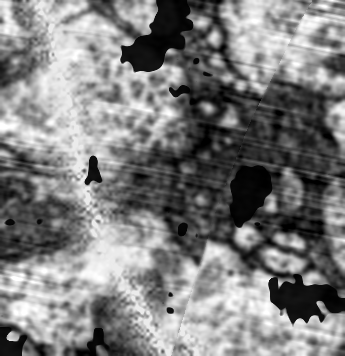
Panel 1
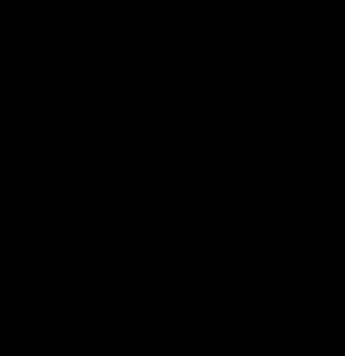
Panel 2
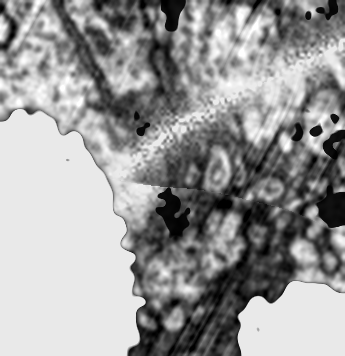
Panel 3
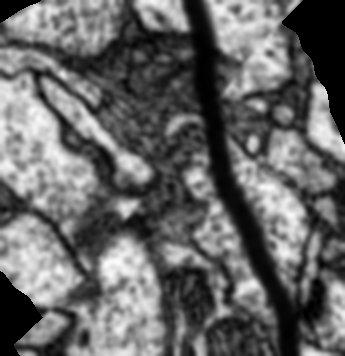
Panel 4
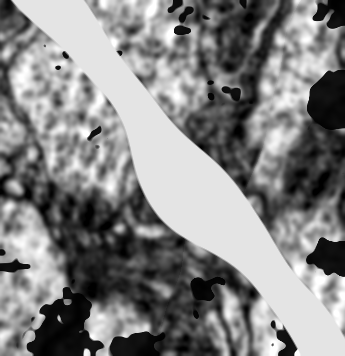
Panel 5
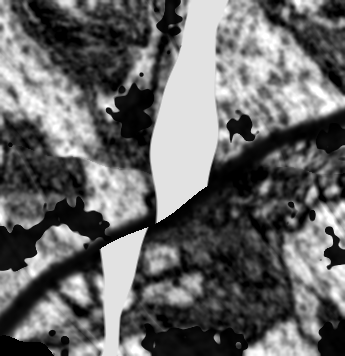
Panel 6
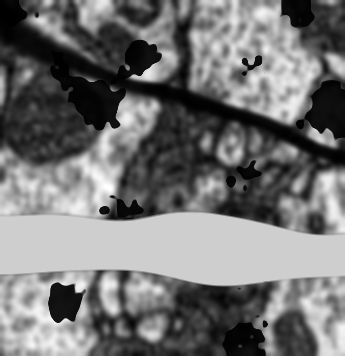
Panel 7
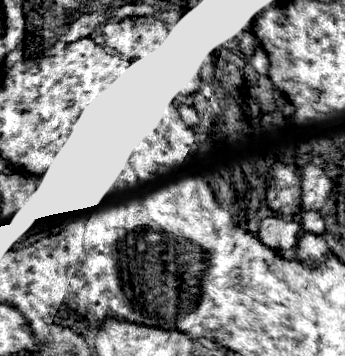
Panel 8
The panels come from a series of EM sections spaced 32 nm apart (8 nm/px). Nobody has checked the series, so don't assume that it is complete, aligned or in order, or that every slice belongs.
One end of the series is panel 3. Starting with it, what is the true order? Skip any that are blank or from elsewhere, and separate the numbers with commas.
3, 7, 8, 6, 1, 5, 4

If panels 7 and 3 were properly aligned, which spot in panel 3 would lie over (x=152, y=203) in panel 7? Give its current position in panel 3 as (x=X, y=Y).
(x=166, y=250)

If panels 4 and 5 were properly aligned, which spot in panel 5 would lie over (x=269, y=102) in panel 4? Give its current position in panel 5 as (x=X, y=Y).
(x=1, y=181)

